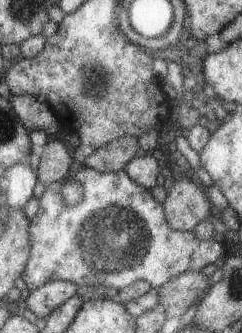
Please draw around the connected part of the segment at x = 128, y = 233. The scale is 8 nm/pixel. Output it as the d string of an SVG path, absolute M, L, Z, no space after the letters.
M79 166L73 170L71 177L82 185L84 191L82 200L76 206L66 206L62 200L61 182L53 182L52 184L45 185L45 191L41 198L39 198L38 212L30 219L31 249L26 266L21 274L28 290L34 291L35 288L38 288L50 281L57 281L58 279L61 281L70 281L78 286L107 286L117 291L130 286L136 281L146 281L153 287L161 287L164 283L167 283L168 280L182 274L183 272L201 271L202 268L208 266L208 264L213 263L219 265L221 263L224 251L222 250L222 245L220 243L215 241L213 238L207 241L200 240L193 230L175 231L173 228L170 228L164 214L163 204L156 202L150 193L151 190L136 184L136 182L134 182L128 174L126 174L124 169L116 172L105 173L94 170L90 167Z

